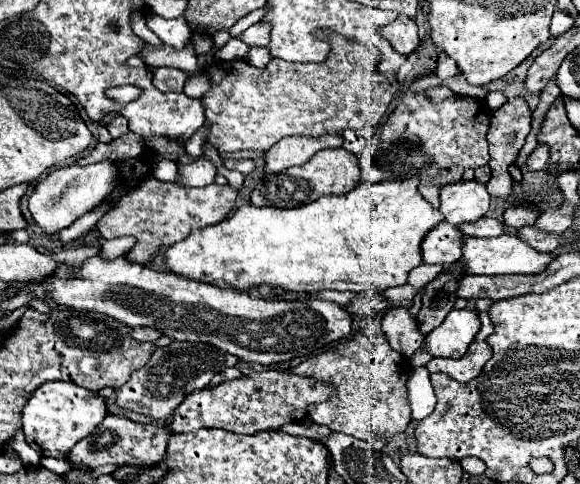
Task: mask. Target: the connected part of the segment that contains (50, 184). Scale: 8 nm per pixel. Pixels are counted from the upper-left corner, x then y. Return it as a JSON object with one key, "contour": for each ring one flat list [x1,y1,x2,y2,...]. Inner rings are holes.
{"contour":[[99,161,93,165,71,165,63,169,53,169,49,177,39,183,29,197,29,209,33,219,43,229,43,233,57,233,69,227,75,219,85,215,87,211,95,209,105,197,121,183,119,165,115,161]]}

